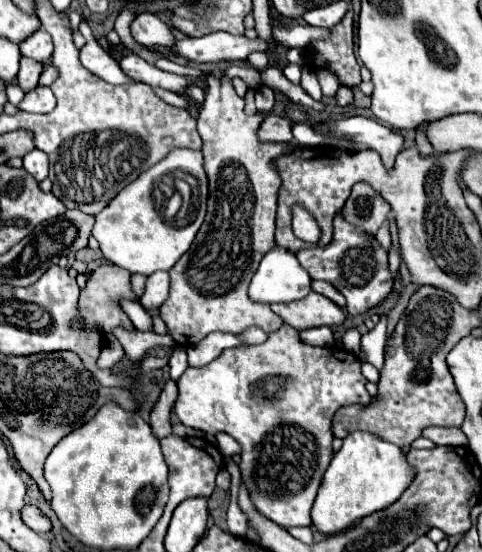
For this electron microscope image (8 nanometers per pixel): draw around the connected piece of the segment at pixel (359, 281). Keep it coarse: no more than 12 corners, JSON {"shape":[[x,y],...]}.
{"shape":[[334,215],[332,243],[296,257],[358,317],[394,291],[388,253]]}

